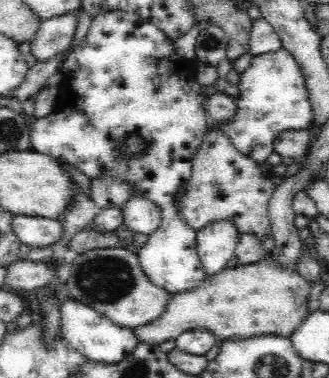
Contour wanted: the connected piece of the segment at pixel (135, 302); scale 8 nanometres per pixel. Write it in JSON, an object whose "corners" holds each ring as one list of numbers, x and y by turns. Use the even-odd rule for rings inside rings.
{"corners":[[95,248,73,255,69,265,71,272,64,283,69,296,118,326,143,327,153,323,167,308,170,293,153,285,142,272,136,254,125,248]]}

